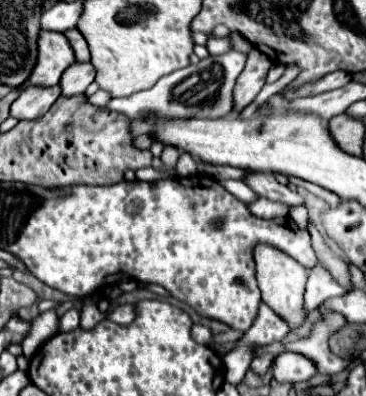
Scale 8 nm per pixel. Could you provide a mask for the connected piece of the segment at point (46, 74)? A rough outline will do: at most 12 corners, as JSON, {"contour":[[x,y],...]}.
{"contour":[[39,34],[39,60],[27,84],[55,86],[75,64],[65,34]]}

